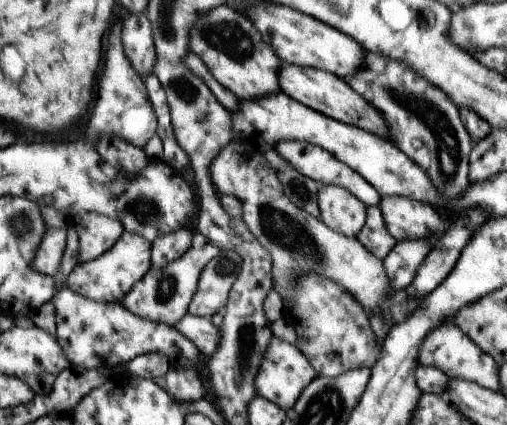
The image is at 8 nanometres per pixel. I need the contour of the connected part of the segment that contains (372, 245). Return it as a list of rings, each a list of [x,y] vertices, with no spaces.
[[[376,206],[365,208],[365,222],[355,238],[380,262],[396,244],[392,236],[385,230],[380,210]]]

